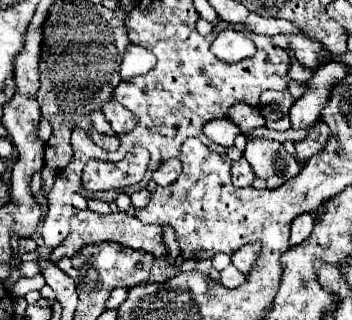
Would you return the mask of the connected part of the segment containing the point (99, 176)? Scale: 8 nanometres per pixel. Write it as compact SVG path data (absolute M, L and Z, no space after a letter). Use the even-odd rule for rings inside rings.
M133 149L119 163L89 161L83 169L83 187L89 191L109 191L139 183L147 171L147 163L149 163L147 149Z

